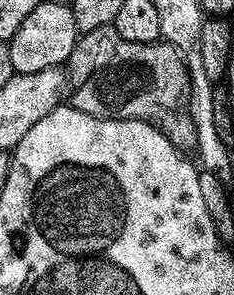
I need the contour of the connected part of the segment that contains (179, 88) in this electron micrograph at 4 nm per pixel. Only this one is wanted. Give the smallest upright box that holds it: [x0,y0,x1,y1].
[67,27,197,151]

